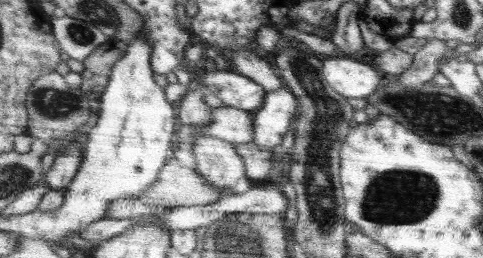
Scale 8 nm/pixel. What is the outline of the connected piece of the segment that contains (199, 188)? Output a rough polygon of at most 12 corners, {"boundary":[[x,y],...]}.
{"boundary":[[179,144],[150,192],[113,200],[107,218],[135,219],[181,206],[219,203]]}

